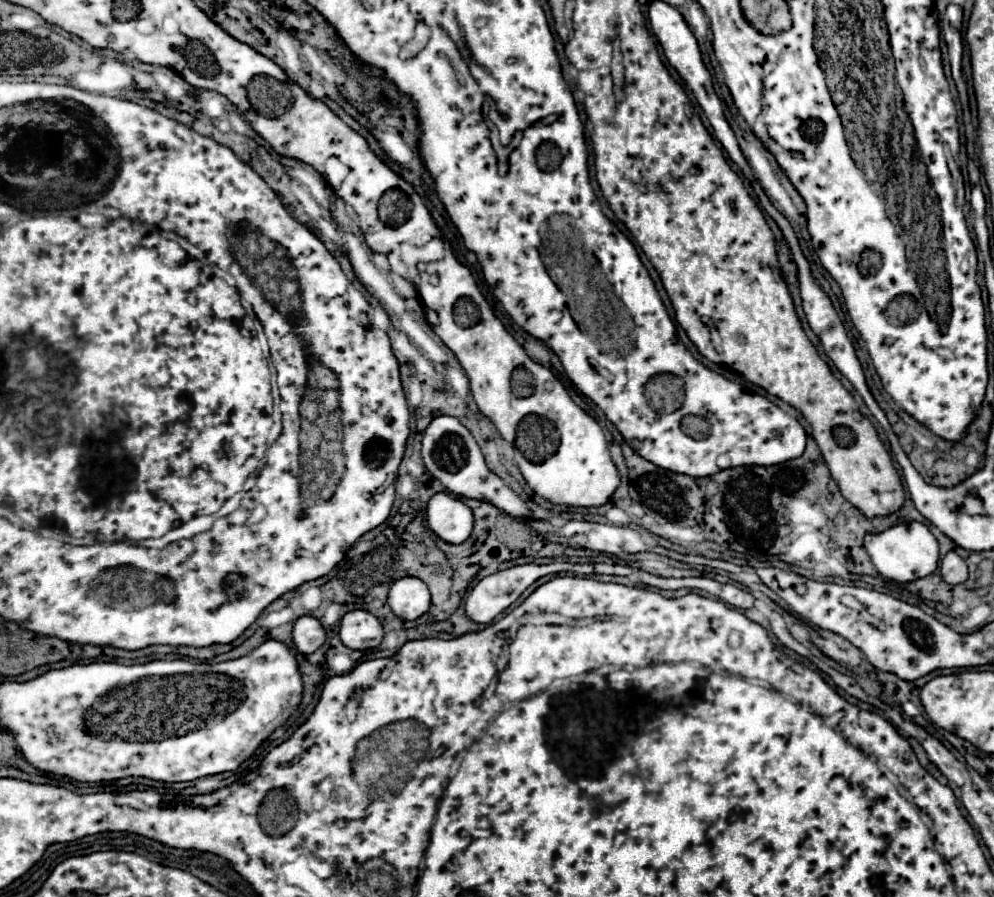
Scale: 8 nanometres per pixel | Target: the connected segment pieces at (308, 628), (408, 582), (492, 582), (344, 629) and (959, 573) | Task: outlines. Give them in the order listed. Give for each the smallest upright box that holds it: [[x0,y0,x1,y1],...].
[[294,616,326,654],[388,578,430,620],[464,562,634,624],[340,610,382,650],[940,552,968,584]]

